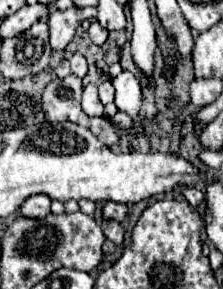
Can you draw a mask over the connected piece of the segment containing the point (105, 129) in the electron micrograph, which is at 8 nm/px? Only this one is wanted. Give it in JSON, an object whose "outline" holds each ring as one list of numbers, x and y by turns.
{"outline":[[73,74,63,80,55,78,45,86,41,108,47,122,75,122,89,128,95,136,119,136,109,120,89,118,81,110,81,78]]}

